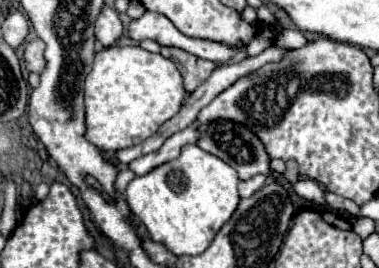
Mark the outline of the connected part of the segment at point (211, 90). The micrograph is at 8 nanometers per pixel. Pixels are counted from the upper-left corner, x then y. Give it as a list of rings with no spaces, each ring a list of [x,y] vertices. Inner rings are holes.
[[[268,47],[266,51],[262,51],[258,57],[246,57],[244,61],[240,61],[240,63],[232,63],[232,65],[220,65],[220,67],[216,67],[216,71],[194,91],[194,93],[190,93],[188,95],[188,99],[184,101],[184,105],[182,105],[182,109],[178,111],[178,115],[174,115],[170,121],[166,121],[152,137],[148,137],[146,141],[142,141],[140,145],[134,145],[134,147],[128,147],[128,149],[122,149],[122,151],[118,151],[116,153],[116,157],[118,157],[118,161],[120,163],[130,163],[130,161],[134,161],[136,157],[142,157],[142,155],[146,155],[146,153],[152,153],[152,151],[158,151],[160,149],[160,145],[170,137],[170,135],[174,135],[174,133],[178,133],[178,131],[182,131],[182,129],[186,129],[194,119],[196,119],[196,115],[198,115],[198,111],[204,107],[204,105],[208,105],[218,93],[222,93],[226,87],[230,87],[230,83],[234,83],[236,79],[240,79],[242,75],[248,75],[250,71],[256,71],[258,67],[262,67],[262,63],[270,63],[270,59],[278,59],[278,55],[282,55],[282,51],[286,51],[286,49],[276,49],[276,47]]]

